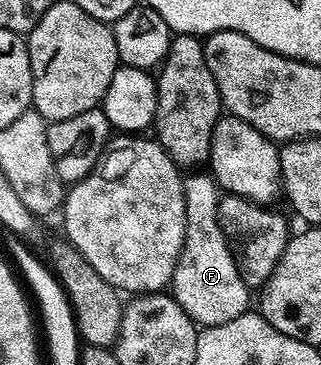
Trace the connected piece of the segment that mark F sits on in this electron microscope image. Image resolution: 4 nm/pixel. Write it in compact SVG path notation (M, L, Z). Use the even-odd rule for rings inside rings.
M193 172L184 179L185 184L185 235L179 260L175 264L171 293L198 327L227 324L235 316L243 316L250 309L251 287L245 283L241 269L233 258L233 247L225 238L217 219L222 200L217 181L212 173ZM205 173L205 174L201 174Z

